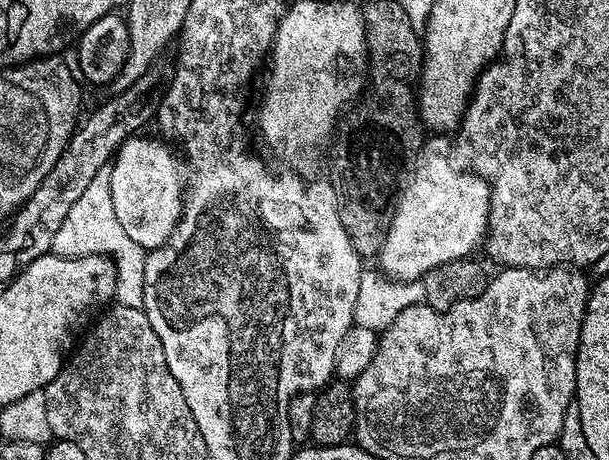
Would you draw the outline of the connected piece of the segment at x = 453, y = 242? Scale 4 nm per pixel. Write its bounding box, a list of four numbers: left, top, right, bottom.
[379,133,489,280]

